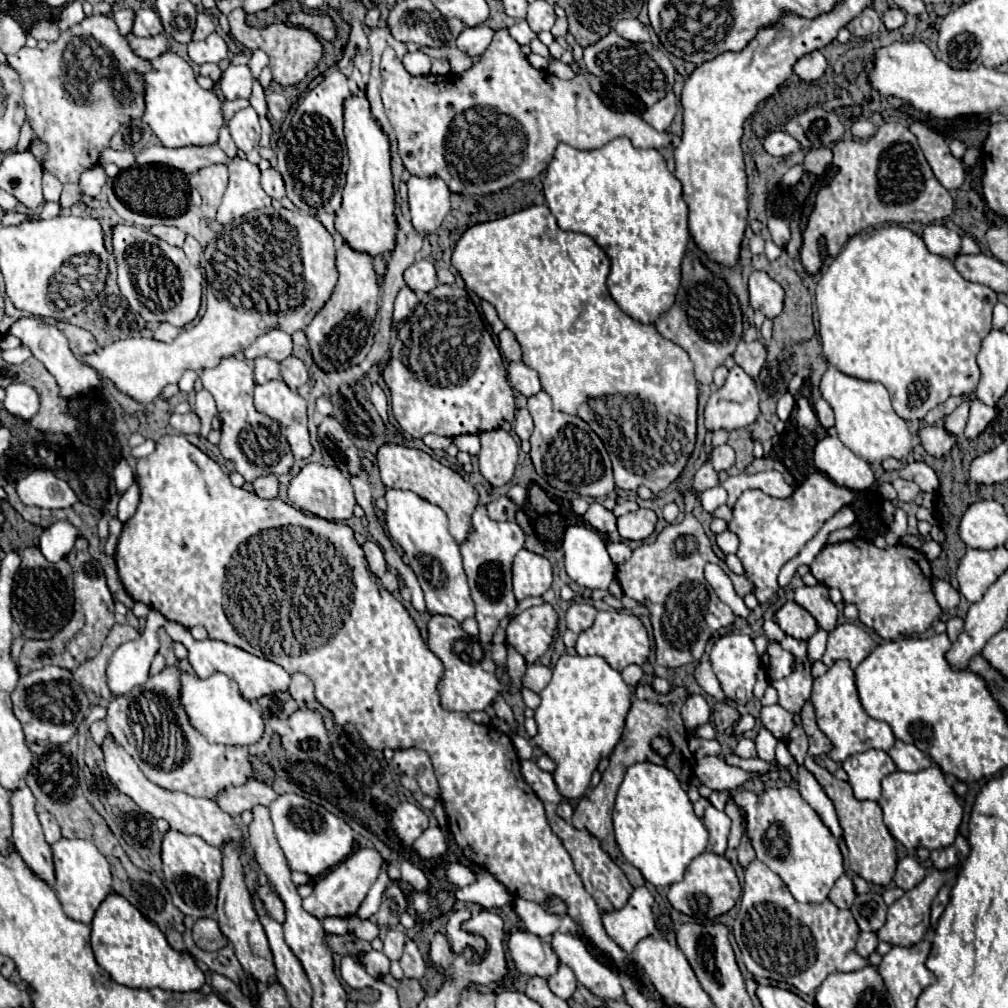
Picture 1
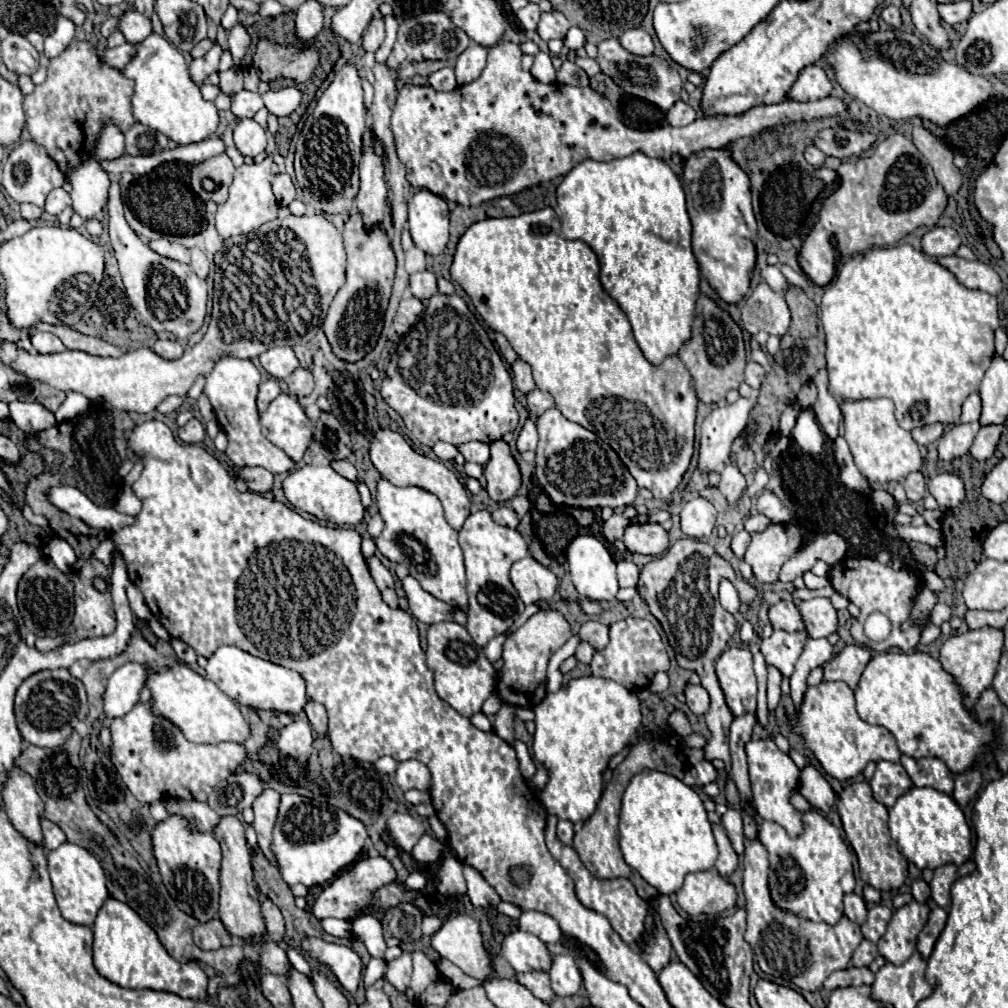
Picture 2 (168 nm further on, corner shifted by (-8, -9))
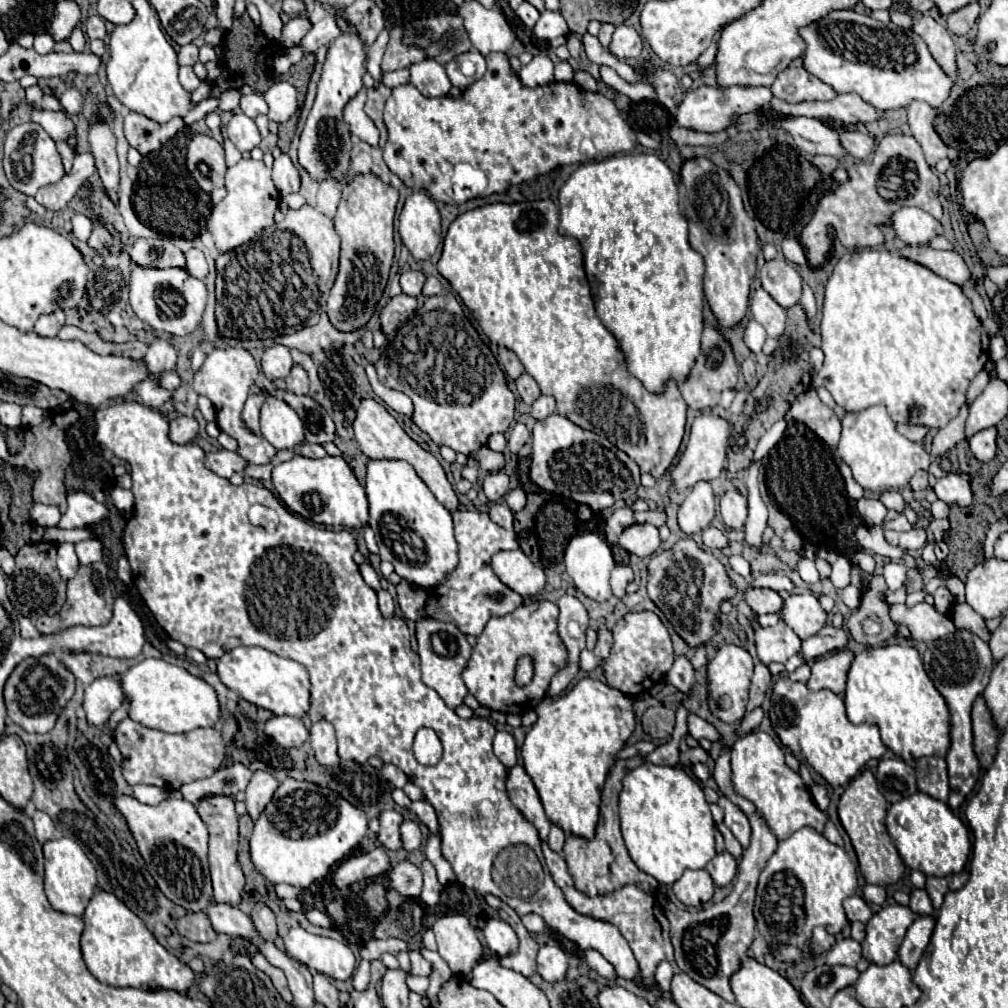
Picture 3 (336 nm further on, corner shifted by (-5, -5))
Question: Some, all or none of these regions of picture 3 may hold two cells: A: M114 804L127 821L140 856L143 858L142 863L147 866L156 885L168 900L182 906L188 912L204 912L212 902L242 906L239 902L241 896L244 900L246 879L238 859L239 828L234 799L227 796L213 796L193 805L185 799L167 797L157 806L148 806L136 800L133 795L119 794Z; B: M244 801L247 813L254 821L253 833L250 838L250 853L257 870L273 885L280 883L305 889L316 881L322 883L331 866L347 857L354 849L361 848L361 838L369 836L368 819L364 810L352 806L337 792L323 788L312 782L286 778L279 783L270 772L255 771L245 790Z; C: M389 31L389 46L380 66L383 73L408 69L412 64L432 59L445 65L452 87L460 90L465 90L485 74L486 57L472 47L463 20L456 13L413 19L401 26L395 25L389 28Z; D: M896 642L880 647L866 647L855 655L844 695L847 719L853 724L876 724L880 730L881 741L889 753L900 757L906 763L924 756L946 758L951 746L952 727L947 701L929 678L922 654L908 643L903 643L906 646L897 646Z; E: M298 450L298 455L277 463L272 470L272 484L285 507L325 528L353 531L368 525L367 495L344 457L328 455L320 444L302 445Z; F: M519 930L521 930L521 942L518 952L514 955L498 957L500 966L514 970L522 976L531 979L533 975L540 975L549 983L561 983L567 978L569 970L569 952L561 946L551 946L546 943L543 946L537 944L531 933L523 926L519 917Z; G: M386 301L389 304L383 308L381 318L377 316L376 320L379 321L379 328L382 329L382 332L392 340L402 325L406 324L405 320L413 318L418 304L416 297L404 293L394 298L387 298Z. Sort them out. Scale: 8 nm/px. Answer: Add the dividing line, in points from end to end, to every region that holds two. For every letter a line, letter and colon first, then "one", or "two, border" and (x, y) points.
A: two, border (196, 805), (196, 813), (208, 832), (207, 861), (213, 901)
B: two, border (280, 783), (274, 791), (270, 802), (254, 821)
C: two, border (472, 47), (455, 55), (445, 65)
D: one
E: two, border (299, 454), (314, 458), (328, 455)
F: two, border (540, 946), (536, 953), (536, 972), (538, 974)
G: one

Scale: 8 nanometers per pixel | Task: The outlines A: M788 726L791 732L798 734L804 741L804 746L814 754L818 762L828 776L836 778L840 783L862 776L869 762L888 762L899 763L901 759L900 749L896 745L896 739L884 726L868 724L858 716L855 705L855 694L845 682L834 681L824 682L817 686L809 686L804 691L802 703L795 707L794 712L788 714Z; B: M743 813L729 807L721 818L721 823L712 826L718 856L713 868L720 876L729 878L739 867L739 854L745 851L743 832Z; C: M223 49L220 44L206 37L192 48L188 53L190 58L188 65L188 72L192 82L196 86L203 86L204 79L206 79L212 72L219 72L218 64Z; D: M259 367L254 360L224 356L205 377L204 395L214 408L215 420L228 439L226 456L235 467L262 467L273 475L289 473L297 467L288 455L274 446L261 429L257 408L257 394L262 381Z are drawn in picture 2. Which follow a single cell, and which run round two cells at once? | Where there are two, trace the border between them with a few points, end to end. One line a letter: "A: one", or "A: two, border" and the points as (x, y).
A: one
B: two, border (721, 822), (731, 847), (738, 854)
C: two, border (215, 42), (203, 55), (190, 59)
D: one

